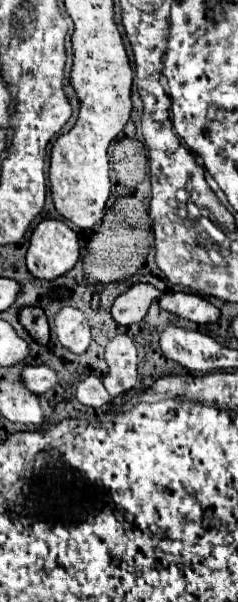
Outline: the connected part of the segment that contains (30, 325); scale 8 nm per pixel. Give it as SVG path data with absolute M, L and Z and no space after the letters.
M37 306L21 308L19 322L25 326L25 330L31 334L31 338L37 344L47 344L49 342L49 324L47 324L47 316L41 308L37 308Z

